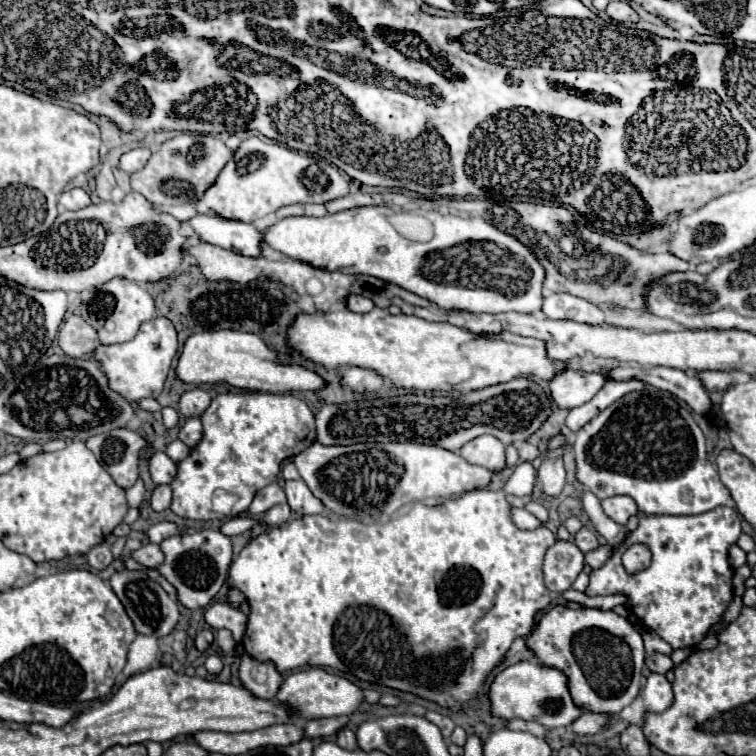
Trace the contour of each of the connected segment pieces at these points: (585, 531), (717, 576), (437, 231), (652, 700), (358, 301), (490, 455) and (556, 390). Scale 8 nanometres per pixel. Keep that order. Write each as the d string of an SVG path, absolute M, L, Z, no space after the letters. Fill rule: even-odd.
M585 526L575 534L575 544L579 546L581 552L589 552L589 550L595 550L599 546L595 534L589 528L585 528Z
M719 506L695 516L641 516L639 528L613 550L601 568L589 574L585 594L601 596L623 592L633 596L631 610L647 628L655 630L673 648L691 648L705 638L711 624L719 622L727 610L721 592L725 584L731 588L733 568L729 564L729 548L739 536L741 516L731 506ZM635 542L647 544L653 550L655 562L647 570L631 576L621 564L621 556L627 546Z
M399 191L394 192L393 206L351 208L337 214L327 214L323 218L283 218L279 224L265 230L265 244L317 268L347 274L367 274L397 284L439 304L445 310L541 310L545 268L529 246L525 246L515 236L497 230L475 211L474 208L482 205L481 201L484 200L461 199L459 204L468 206L465 209L453 209L447 204L457 204L457 201L449 198L411 197ZM377 244L383 244L387 252L377 252ZM435 252L449 252L445 260L445 276L439 278L433 278L431 272L425 274L425 262L429 254Z
M651 674L643 690L643 704L647 712L663 712L673 704L671 682L663 674Z
M351 294L351 296L347 298L347 308L353 310L353 312L371 312L371 310L375 308L375 304L373 304L369 298L365 298L365 296Z
M491 434L473 438L471 442L467 442L459 450L459 454L467 462L477 464L477 466L485 466L489 470L503 470L505 468L505 444Z
M569 368L563 372L563 376L555 376L551 380L551 398L559 408L575 408L591 400L595 392L603 386L603 376L595 372L579 372Z

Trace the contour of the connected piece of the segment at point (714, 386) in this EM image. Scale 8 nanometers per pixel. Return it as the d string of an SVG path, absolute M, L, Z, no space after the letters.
M697 372L697 378L709 392L725 392L733 384L731 372Z

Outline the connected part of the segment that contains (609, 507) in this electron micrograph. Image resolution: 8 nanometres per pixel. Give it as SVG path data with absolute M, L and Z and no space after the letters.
M613 496L601 502L603 510L609 518L613 518L617 524L627 524L631 516L639 514L639 508L631 496Z

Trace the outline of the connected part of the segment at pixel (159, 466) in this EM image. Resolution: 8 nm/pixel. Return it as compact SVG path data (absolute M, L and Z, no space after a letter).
M155 452L149 458L149 472L155 484L171 484L177 472L177 464L165 452Z

